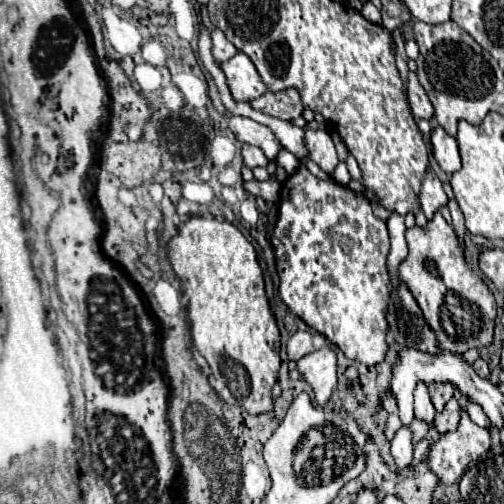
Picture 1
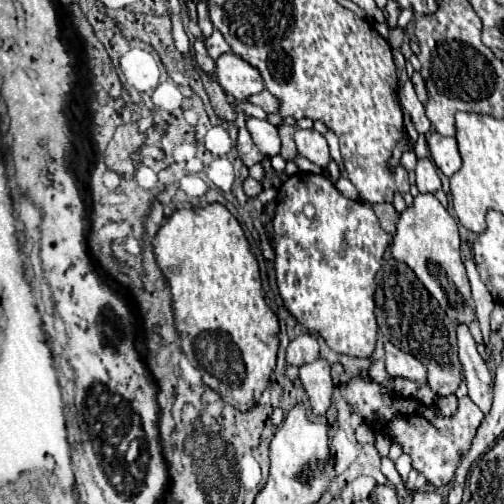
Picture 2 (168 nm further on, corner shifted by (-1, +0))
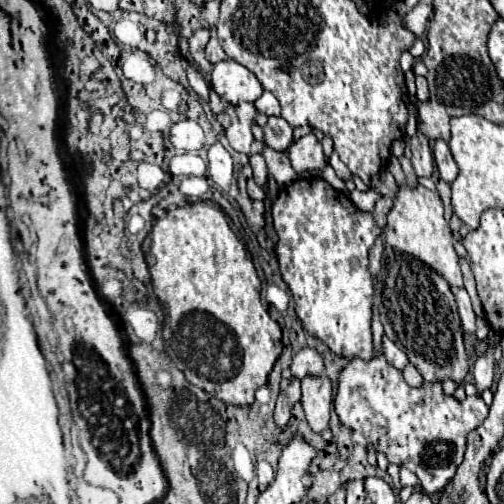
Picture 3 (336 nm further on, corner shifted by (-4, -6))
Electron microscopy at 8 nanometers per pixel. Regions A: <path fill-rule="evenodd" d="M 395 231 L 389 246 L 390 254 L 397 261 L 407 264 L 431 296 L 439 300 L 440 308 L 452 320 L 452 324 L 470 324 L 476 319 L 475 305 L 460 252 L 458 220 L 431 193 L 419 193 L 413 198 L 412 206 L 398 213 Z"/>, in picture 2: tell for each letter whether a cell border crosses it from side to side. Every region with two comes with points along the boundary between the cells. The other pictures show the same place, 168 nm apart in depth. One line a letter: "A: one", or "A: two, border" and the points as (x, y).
A: one

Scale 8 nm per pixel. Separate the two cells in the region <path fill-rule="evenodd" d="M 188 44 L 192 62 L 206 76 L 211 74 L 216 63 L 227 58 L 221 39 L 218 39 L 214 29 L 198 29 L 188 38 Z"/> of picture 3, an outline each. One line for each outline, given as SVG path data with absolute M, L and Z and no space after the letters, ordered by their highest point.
M200 28L193 33L192 37L188 38L191 60L206 76L209 76L213 69L213 65L205 56L205 48L210 40L211 30L211 28Z
M214 29L211 30L210 40L206 44L205 56L213 66L227 58L221 39L218 39Z

